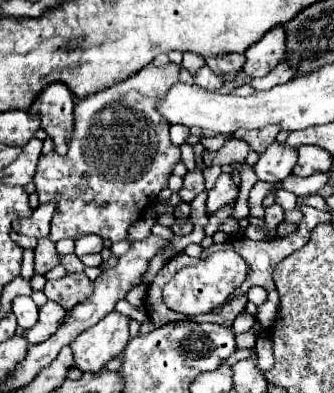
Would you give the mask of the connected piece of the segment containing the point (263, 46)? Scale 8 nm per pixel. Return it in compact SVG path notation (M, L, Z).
M271 28L257 44L253 44L247 52L247 62L243 72L251 78L259 78L269 74L283 58L285 58L285 28Z

